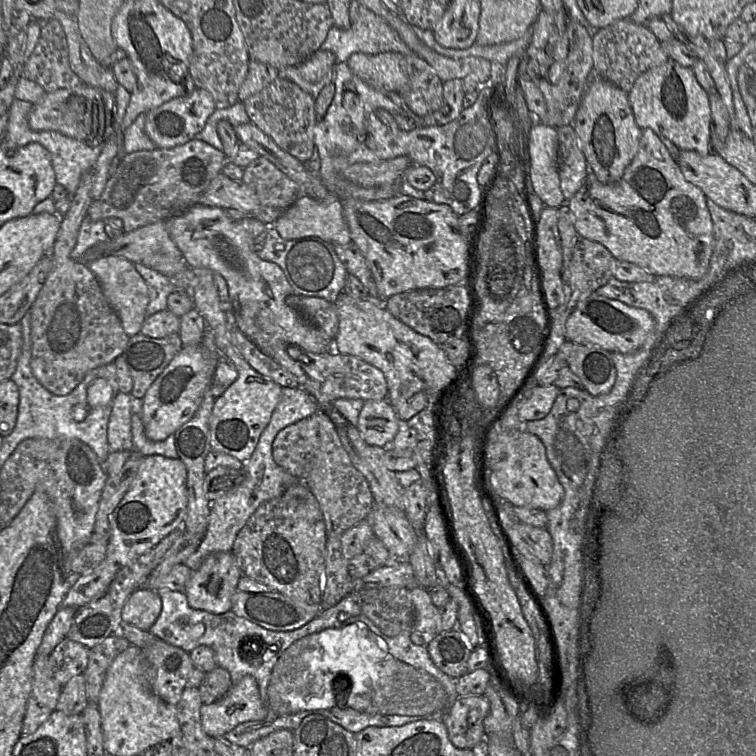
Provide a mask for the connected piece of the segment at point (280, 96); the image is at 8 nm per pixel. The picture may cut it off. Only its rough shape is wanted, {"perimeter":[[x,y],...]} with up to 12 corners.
{"perimeter":[[277,77],[244,101],[250,121],[307,163],[315,98]]}

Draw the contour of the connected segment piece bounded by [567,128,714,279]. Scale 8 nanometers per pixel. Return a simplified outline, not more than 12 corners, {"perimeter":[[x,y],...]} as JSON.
{"perimeter":[[642,129],[620,180],[589,169],[577,232],[655,276],[698,279],[703,191]]}

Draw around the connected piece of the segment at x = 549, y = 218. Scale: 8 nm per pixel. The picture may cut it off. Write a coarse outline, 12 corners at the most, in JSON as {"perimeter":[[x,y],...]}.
{"perimeter":[[545,207],[533,236],[551,310],[563,302],[558,208]]}

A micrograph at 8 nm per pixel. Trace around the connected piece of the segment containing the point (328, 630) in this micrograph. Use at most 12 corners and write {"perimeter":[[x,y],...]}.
{"perimeter":[[160,588],[151,634],[215,651],[270,716],[249,748],[320,714],[354,734],[443,720],[459,697],[412,630],[353,595],[273,631]]}

